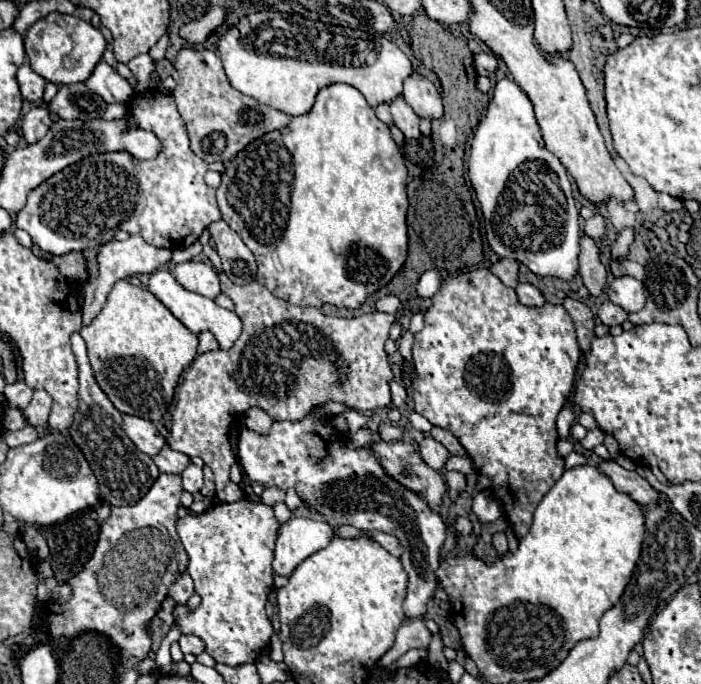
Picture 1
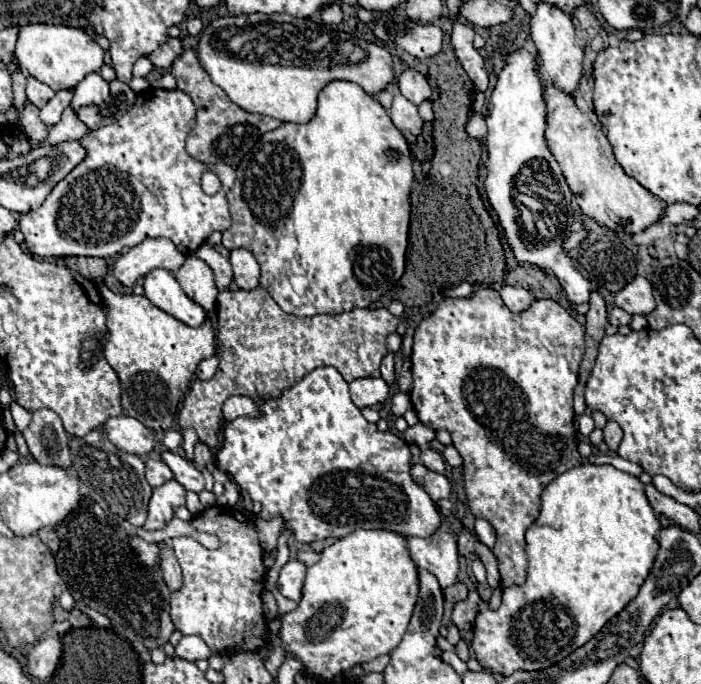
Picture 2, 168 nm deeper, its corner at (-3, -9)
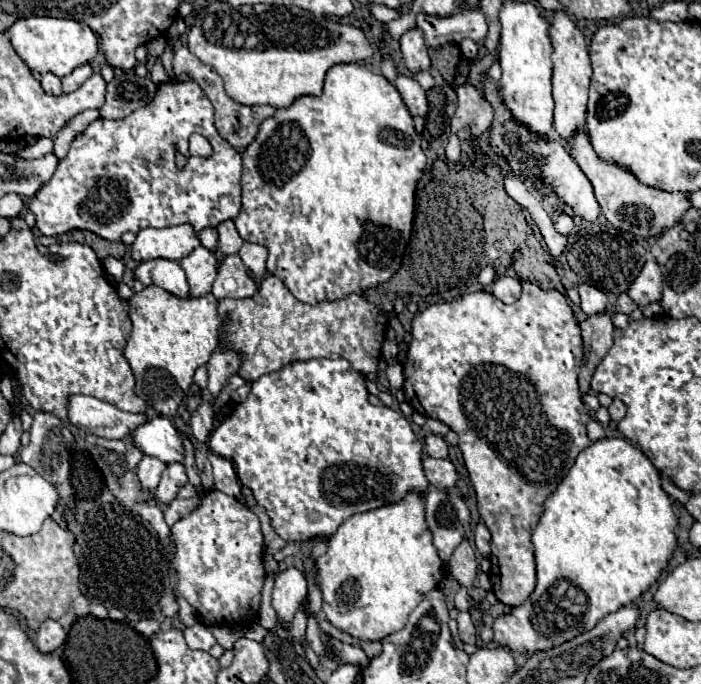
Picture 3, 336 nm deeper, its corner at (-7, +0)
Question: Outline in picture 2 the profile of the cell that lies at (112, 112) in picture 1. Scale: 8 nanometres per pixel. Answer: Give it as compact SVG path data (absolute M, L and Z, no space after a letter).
M69 105L64 110L64 114L62 114L62 120L50 130L48 144L50 146L58 146L58 144L68 142L68 140L80 140L86 132L88 132L86 124L82 120L78 120L78 116L72 112L72 108Z

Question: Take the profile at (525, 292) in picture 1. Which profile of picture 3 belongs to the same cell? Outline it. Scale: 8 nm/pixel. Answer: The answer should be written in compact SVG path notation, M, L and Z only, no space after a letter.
M502 275L496 277L492 289L490 289L502 303L514 303L520 299L522 295L522 283L518 277L510 277L510 275Z

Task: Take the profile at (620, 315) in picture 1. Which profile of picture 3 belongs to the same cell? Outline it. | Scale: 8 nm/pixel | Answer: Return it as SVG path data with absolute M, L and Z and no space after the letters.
M622 293L622 295L618 297L618 303L616 303L616 309L614 309L614 311L630 315L634 309L638 309L638 305L636 305L636 303L626 295L626 293Z

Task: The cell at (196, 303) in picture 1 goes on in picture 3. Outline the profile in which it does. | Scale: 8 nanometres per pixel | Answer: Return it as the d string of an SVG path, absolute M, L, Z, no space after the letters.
M168 259L144 261L136 267L134 273L144 285L158 285L180 299L190 297L186 275L178 261L168 261Z

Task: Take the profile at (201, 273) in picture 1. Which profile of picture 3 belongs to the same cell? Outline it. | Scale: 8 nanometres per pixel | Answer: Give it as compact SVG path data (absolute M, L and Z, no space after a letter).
M196 247L188 257L180 261L180 265L186 273L192 297L204 297L206 293L210 293L218 273L218 261L212 251L208 251L206 247Z

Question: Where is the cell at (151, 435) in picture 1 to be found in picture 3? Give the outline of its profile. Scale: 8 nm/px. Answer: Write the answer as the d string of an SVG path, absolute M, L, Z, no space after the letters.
M74 395L70 399L68 419L74 427L104 439L124 439L132 435L138 425L146 423L144 413L126 413L106 401L86 395Z

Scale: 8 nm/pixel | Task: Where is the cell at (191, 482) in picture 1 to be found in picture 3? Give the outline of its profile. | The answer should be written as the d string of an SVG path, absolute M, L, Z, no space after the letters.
M154 417L134 431L136 447L164 463L184 463L184 443L170 419Z

